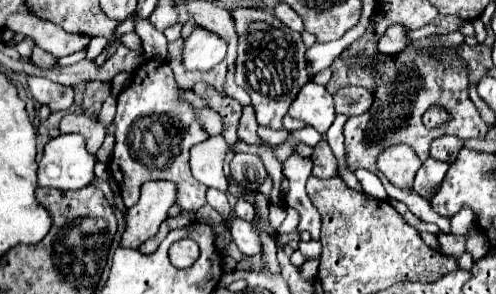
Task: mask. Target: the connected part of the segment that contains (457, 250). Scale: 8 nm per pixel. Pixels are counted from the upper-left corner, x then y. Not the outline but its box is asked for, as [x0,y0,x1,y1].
[438,226,476,256]

